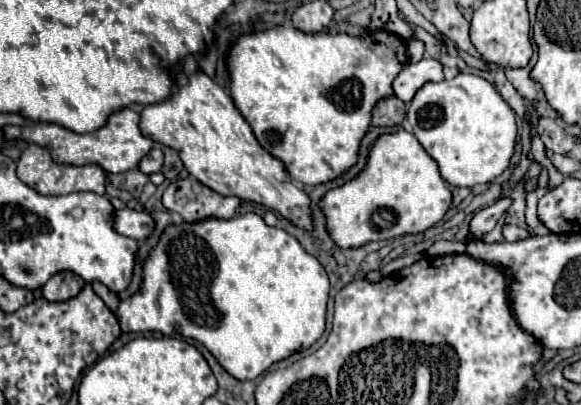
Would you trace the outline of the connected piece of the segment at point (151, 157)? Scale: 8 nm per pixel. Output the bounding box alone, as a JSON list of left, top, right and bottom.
[139,149,163,175]

